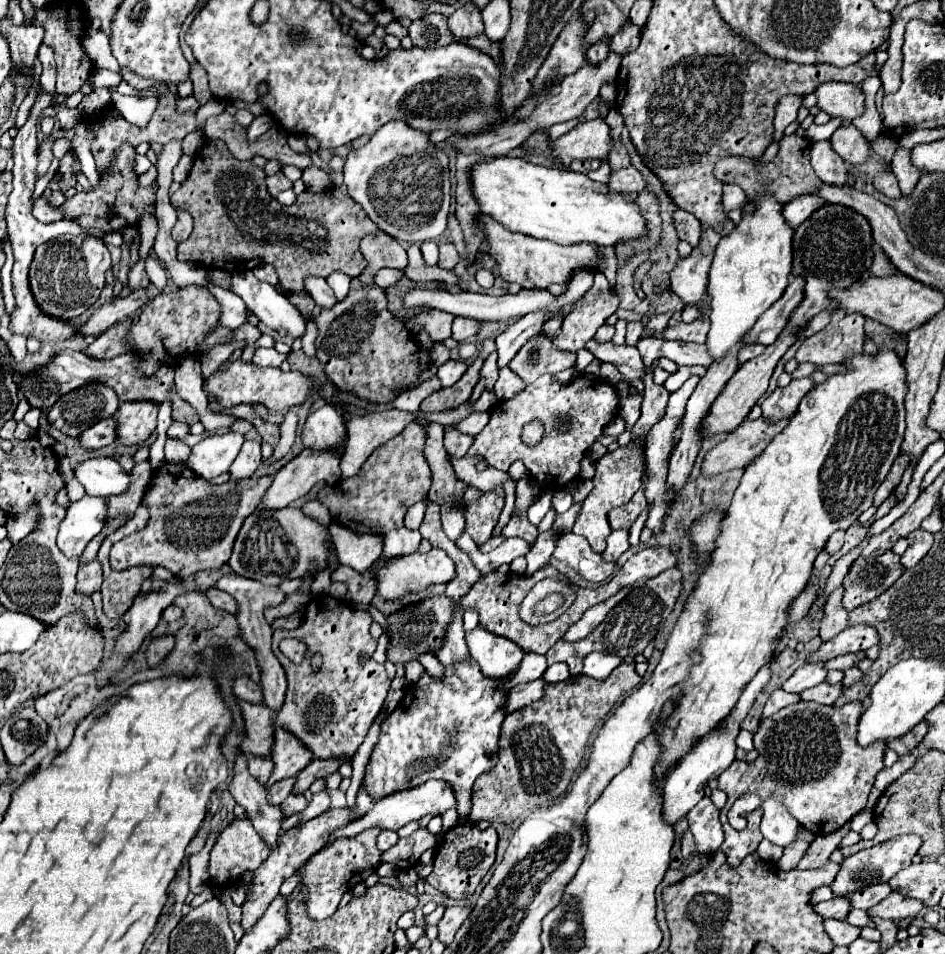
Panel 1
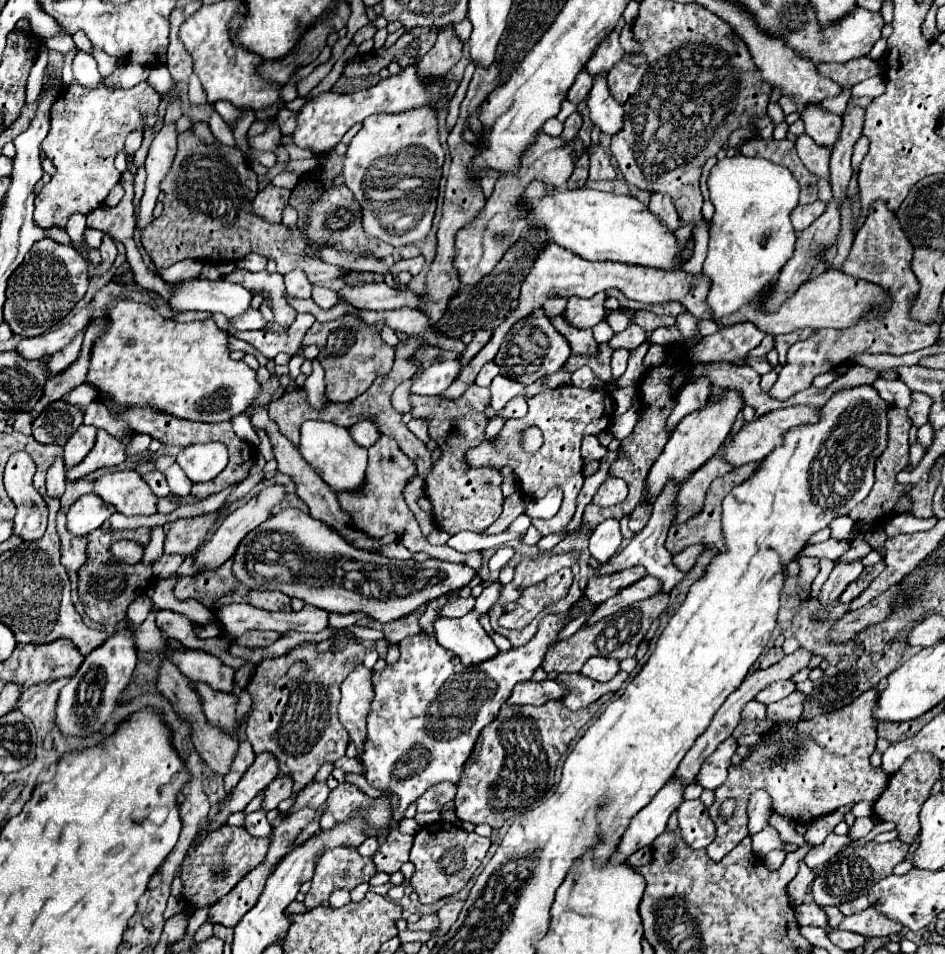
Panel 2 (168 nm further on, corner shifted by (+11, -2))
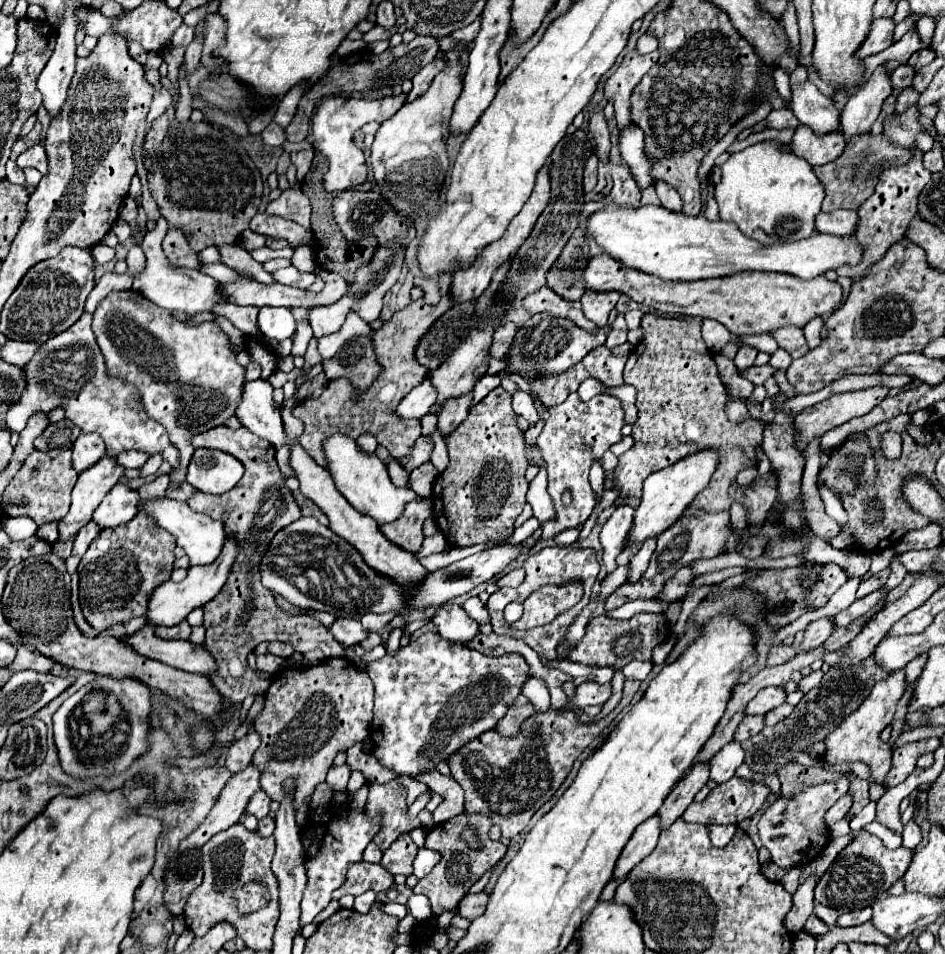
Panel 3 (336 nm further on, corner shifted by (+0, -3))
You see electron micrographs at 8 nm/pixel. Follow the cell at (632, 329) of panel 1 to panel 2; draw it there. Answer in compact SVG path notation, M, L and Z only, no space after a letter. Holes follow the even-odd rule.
M615 349L613 351L613 357L611 357L611 367L613 367L613 379L619 377L625 367L627 367L627 357L629 357L629 351L627 349Z

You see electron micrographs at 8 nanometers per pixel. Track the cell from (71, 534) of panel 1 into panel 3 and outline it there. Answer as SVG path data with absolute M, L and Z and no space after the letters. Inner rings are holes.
M118 482L102 500L102 504L94 512L94 522L100 528L116 528L128 520L132 520L138 512L140 496L126 484Z

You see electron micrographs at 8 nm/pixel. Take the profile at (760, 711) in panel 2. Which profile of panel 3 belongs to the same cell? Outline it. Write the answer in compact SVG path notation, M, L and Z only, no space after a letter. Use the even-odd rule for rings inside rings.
M746 716L746 718L738 724L738 728L736 728L736 732L734 732L734 740L736 740L736 742L744 742L744 740L756 736L762 728L764 728L764 716Z

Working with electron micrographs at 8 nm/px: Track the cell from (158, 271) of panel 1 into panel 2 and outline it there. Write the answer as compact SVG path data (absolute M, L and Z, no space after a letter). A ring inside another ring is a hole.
M175 123L173 125L163 125L159 135L153 139L149 155L145 159L147 181L145 181L145 193L143 193L143 199L141 199L139 221L137 221L139 231L143 231L153 221L153 209L155 209L155 201L161 193L161 181L171 169L175 151L177 151Z

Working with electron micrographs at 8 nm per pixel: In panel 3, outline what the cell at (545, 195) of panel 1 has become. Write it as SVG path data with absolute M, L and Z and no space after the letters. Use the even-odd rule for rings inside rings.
M606 206L592 214L588 222L588 238L596 240L604 252L622 260L628 268L636 268L662 280L722 278L744 270L780 272L810 280L828 270L838 270L840 266L856 266L864 254L864 248L854 236L832 236L824 232L814 232L810 238L796 242L764 246L746 238L734 222L710 222L702 214L688 216L662 206Z

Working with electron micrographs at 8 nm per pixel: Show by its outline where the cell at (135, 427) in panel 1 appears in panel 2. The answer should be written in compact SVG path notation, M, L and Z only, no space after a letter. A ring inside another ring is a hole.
M97 429L97 443L95 447L89 451L89 455L73 469L67 471L67 477L69 479L79 479L95 469L101 469L101 467L113 467L113 465L119 465L127 459L125 451L127 451L127 445L131 443L133 439L133 431L129 431L125 437L115 437L115 435L109 435L105 429Z

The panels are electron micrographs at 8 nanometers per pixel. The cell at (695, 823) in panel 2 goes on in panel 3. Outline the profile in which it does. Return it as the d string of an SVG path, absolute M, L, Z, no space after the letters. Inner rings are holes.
M712 824L710 826L710 840L712 840L714 846L724 848L732 840L734 832L736 832L736 826L732 826L732 824L728 824L728 826L720 826L720 824L716 826L716 824Z

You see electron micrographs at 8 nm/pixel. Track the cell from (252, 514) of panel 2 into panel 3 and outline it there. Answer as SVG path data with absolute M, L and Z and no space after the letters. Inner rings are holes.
M226 540L224 548L222 548L222 556L216 560L216 564L190 566L188 576L182 582L172 582L172 580L162 582L152 592L152 596L148 600L148 612L146 612L148 624L152 624L152 626L176 626L182 620L186 620L186 616L192 610L208 604L212 600L212 596L216 596L220 592L220 588L224 586L224 582L228 578L228 568L232 566L234 558L236 558L236 544L232 544L232 540Z

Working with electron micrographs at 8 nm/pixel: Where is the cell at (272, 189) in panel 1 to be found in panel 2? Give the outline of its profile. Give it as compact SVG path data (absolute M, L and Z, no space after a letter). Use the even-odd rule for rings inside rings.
M267 185L265 189L261 189L253 201L253 209L257 215L265 217L271 223L279 223L281 221L281 209L287 205L291 191L289 189L281 189L275 185Z

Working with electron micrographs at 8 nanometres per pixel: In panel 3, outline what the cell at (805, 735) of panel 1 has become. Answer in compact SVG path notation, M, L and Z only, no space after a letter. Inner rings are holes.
M896 670L892 672L888 678L880 680L870 696L860 704L858 710L854 710L834 732L828 734L828 750L824 754L824 762L830 762L830 764L836 764L836 762L852 762L852 760L862 760L870 766L872 770L872 778L882 784L884 776L888 774L890 770L890 764L892 764L892 750L888 748L886 742L880 740L880 732L892 722L894 718L894 712L896 712L896 704L898 700L902 698L904 694L904 688L906 688L906 682L904 682L904 670Z

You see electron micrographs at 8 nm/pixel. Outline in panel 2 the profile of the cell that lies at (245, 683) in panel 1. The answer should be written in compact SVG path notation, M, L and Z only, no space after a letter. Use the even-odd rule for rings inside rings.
M197 649L173 651L167 657L181 669L181 673L187 675L187 679L207 683L215 691L233 693L235 669L223 665L219 657L209 655L205 651L197 651Z

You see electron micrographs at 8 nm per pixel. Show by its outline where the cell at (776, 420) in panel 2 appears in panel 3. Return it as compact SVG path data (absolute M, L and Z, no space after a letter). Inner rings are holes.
M872 386L858 392L842 392L826 398L820 404L814 404L806 408L796 420L796 432L800 432L800 438L796 442L798 450L804 450L808 442L814 436L822 436L824 432L856 418L868 414L874 406L878 406L886 396L890 388L886 386Z

